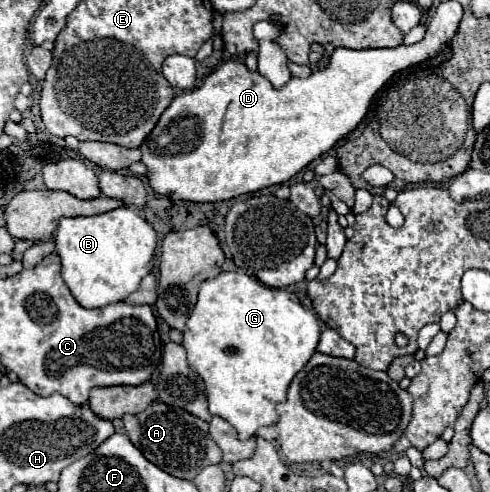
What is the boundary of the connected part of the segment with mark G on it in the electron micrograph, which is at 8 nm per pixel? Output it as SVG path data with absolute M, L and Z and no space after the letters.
M220 272L218 278L206 280L200 286L198 302L188 318L182 346L188 352L190 366L206 382L206 396L210 414L230 422L240 440L252 438L260 426L278 422L276 404L286 400L286 390L292 378L306 366L316 352L320 340L320 326L316 312L306 310L298 298L288 290L268 288L240 272Z

